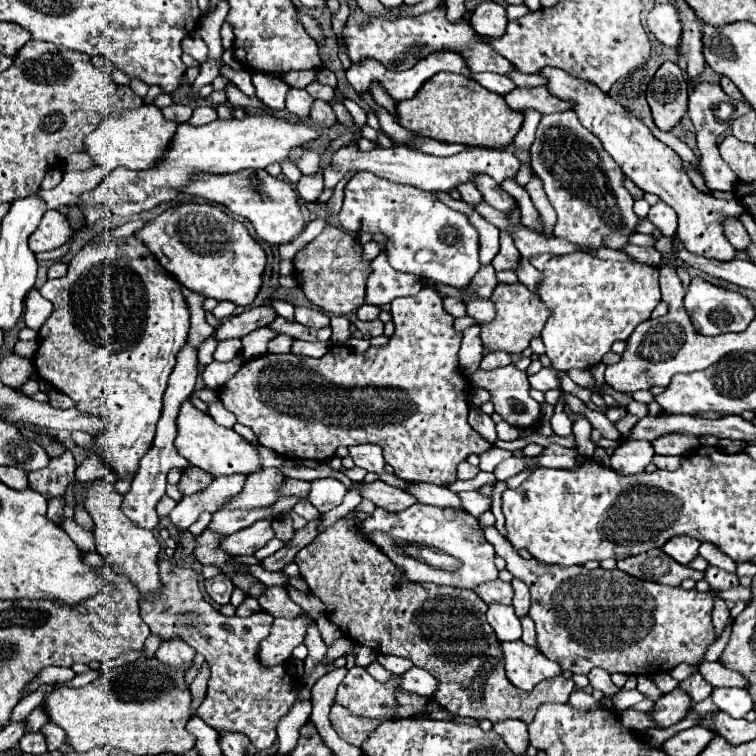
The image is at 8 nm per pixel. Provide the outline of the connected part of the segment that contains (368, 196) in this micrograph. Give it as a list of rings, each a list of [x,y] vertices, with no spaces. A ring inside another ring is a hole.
[[[359,171],[345,187],[345,199],[343,199],[343,207],[339,211],[339,221],[347,233],[373,233],[373,235],[377,231],[383,233],[387,237],[387,241],[385,241],[387,261],[393,265],[393,269],[407,271],[407,273],[413,273],[423,279],[431,279],[433,283],[457,287],[465,295],[463,303],[467,307],[467,315],[473,317],[477,323],[489,323],[495,317],[495,303],[491,299],[481,299],[475,293],[469,293],[469,285],[481,267],[479,235],[463,213],[449,209],[443,201],[437,199],[437,195],[421,191],[413,185],[393,183],[393,181],[377,177],[373,173]]]

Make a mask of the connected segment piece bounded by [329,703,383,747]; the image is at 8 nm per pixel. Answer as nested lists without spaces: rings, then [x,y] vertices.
[[[333,705],[329,713],[329,721],[337,735],[345,739],[351,745],[361,745],[363,741],[369,739],[369,735],[383,723],[383,717],[377,719],[367,719],[367,717],[355,717],[351,711],[347,711],[341,705]]]

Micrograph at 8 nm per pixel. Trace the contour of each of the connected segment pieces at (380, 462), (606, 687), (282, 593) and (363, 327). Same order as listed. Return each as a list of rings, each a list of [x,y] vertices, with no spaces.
[[[355,445],[355,447],[349,447],[349,455],[351,455],[351,459],[355,461],[357,467],[373,471],[373,473],[379,475],[381,481],[393,485],[395,475],[389,475],[383,469],[385,467],[385,459],[383,459],[383,453],[381,453],[379,445]]]
[[[595,667],[595,669],[591,669],[589,671],[589,683],[591,683],[591,687],[593,689],[599,689],[599,691],[603,691],[605,693],[605,697],[611,697],[611,695],[615,695],[619,689],[613,685],[613,681],[611,681],[611,675],[607,673],[605,669],[601,669],[601,667]]]
[[[269,587],[267,589],[267,597],[263,597],[263,601],[259,601],[259,605],[263,609],[267,609],[269,613],[273,613],[273,617],[285,617],[285,619],[295,619],[305,615],[305,611],[293,603],[287,595],[287,591],[283,587]]]
[[[351,319],[351,323],[363,333],[365,339],[371,339],[371,337],[377,337],[377,335],[383,335],[383,321],[381,319],[373,319],[373,321],[359,321],[359,319]]]

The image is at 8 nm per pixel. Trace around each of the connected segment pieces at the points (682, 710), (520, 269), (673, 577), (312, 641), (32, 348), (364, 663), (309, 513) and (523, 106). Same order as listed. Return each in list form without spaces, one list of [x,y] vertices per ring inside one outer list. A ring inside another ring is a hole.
[[[675,689],[655,703],[651,715],[659,723],[659,727],[671,727],[677,721],[681,721],[689,713],[689,709],[691,709],[691,697],[683,689]]]
[[[521,257],[519,265],[517,265],[517,269],[515,269],[515,275],[517,275],[517,279],[519,279],[525,287],[531,287],[531,289],[533,289],[533,293],[537,293],[539,271],[537,271],[533,265],[529,265],[529,259]]]
[[[651,549],[647,553],[621,559],[617,561],[617,567],[629,575],[635,575],[637,579],[655,581],[671,587],[681,585],[681,581],[687,577],[693,577],[695,581],[701,581],[704,578],[703,571],[695,571],[687,565],[683,567],[671,561],[671,557],[667,557],[667,553],[663,553],[661,549]]]
[[[315,623],[307,625],[307,633],[305,633],[305,641],[303,643],[309,649],[309,655],[305,659],[305,675],[309,675],[311,669],[325,657],[325,651],[327,651],[327,645],[321,639],[321,633],[319,633],[319,629],[317,629]]]
[[[18,340],[14,346],[14,353],[22,357],[32,357],[39,348],[39,341]]]
[[[355,645],[355,665],[367,669],[375,659],[377,659],[377,653],[375,651],[369,651],[367,647]]]
[[[300,501],[293,507],[293,511],[298,513],[301,517],[305,517],[305,519],[309,521],[313,521],[317,515],[320,515],[319,511],[309,503],[309,501]]]
[[[537,87],[537,89],[515,89],[511,93],[505,95],[505,101],[511,109],[517,111],[527,111],[527,109],[535,109],[543,115],[547,113],[561,113],[561,111],[569,111],[573,109],[573,101],[563,101],[555,95],[549,93],[547,87]]]

